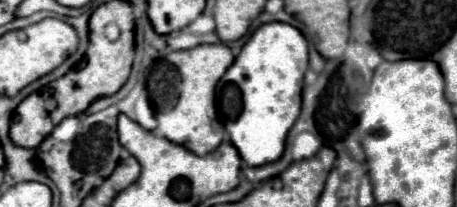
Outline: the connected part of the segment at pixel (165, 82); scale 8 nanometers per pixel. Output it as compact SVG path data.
M200 44L190 50L166 54L166 66L158 74L152 74L156 78L154 82L158 84L150 84L150 98L158 116L158 132L164 138L188 148L198 156L206 156L220 146L224 140L224 126L216 114L214 92L218 80L232 62L232 50L226 44Z

